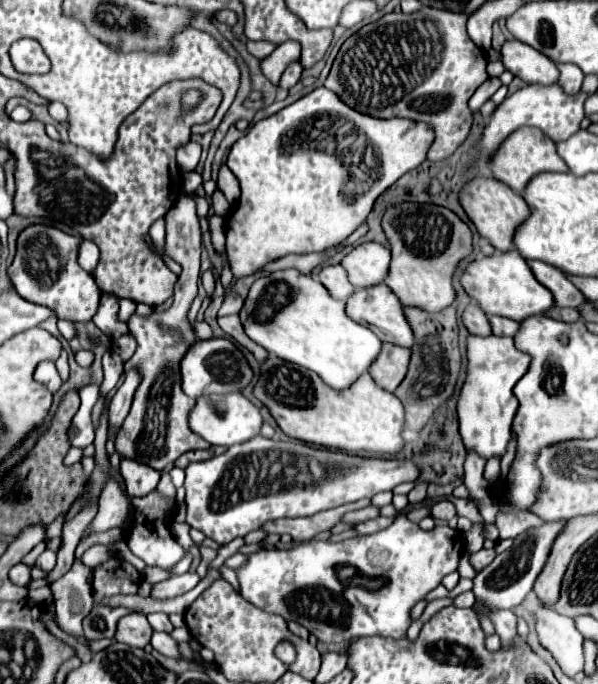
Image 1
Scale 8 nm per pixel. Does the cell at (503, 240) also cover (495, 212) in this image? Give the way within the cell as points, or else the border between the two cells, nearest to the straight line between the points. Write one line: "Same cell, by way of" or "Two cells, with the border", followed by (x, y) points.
Same cell, by way of (503, 226)

